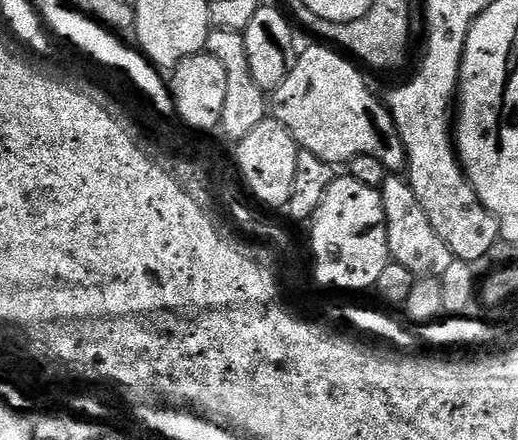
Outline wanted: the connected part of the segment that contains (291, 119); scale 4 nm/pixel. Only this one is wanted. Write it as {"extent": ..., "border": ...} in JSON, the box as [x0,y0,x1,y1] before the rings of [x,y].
{"extent":[271,46,408,172],"border":[[[322,46],[308,47],[295,56],[288,75],[271,96],[274,118],[296,138],[299,147],[322,161],[344,165],[359,155],[373,155],[388,172],[403,172],[408,165],[406,149],[387,106],[376,100],[351,58]]]}

